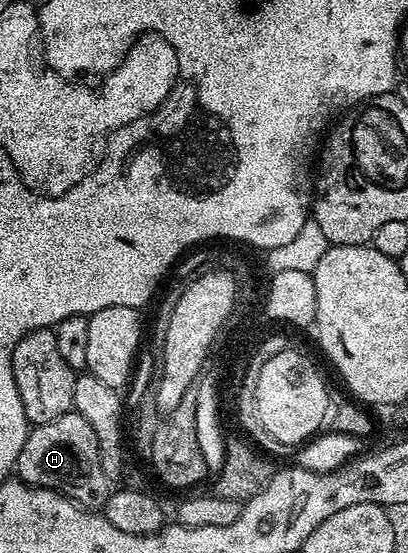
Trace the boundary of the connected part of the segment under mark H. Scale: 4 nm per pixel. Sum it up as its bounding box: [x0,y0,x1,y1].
[16,412,112,508]

